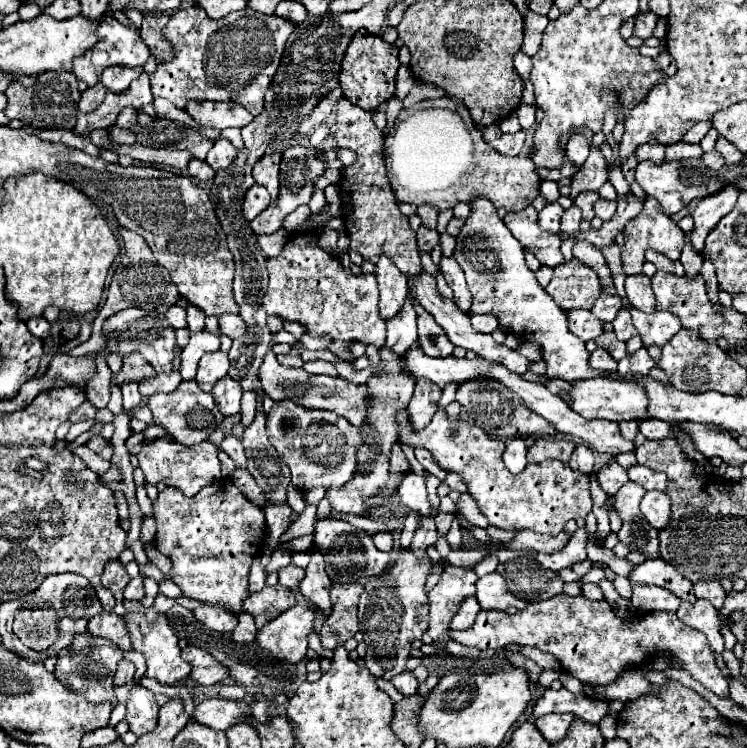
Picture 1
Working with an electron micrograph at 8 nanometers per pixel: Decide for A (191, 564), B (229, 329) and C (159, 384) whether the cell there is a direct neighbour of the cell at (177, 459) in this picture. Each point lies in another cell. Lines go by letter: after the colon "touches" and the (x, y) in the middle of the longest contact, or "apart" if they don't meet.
A: touches (194, 494)
B: apart
C: apart

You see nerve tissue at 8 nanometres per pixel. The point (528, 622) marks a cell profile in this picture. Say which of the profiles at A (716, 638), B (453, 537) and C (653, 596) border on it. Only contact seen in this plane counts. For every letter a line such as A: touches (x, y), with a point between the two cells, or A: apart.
A: touches (696, 629)
B: apart
C: touches (654, 611)

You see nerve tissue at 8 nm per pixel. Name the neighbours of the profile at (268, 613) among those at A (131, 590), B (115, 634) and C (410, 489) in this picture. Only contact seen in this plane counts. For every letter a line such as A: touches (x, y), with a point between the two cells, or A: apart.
A: apart
B: apart
C: apart

